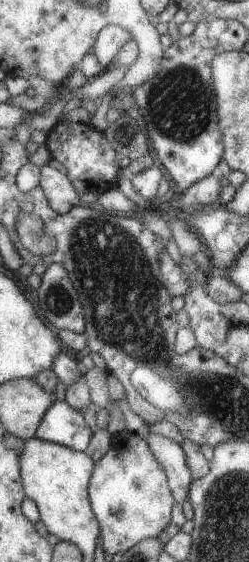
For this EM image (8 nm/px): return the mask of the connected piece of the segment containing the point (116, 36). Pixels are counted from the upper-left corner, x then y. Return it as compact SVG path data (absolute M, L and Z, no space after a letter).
M107 24L98 34L94 44L93 54L102 67L109 68L116 54L128 40L132 39L132 34L120 26Z

